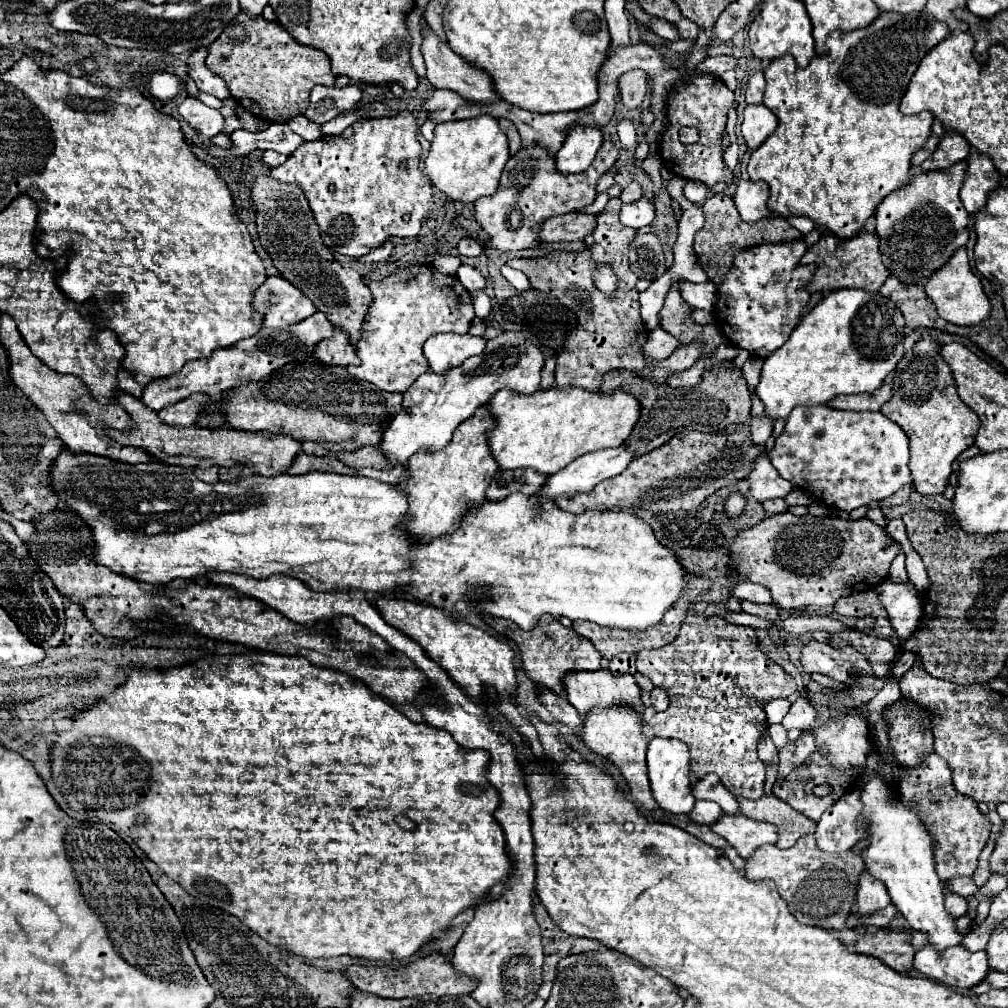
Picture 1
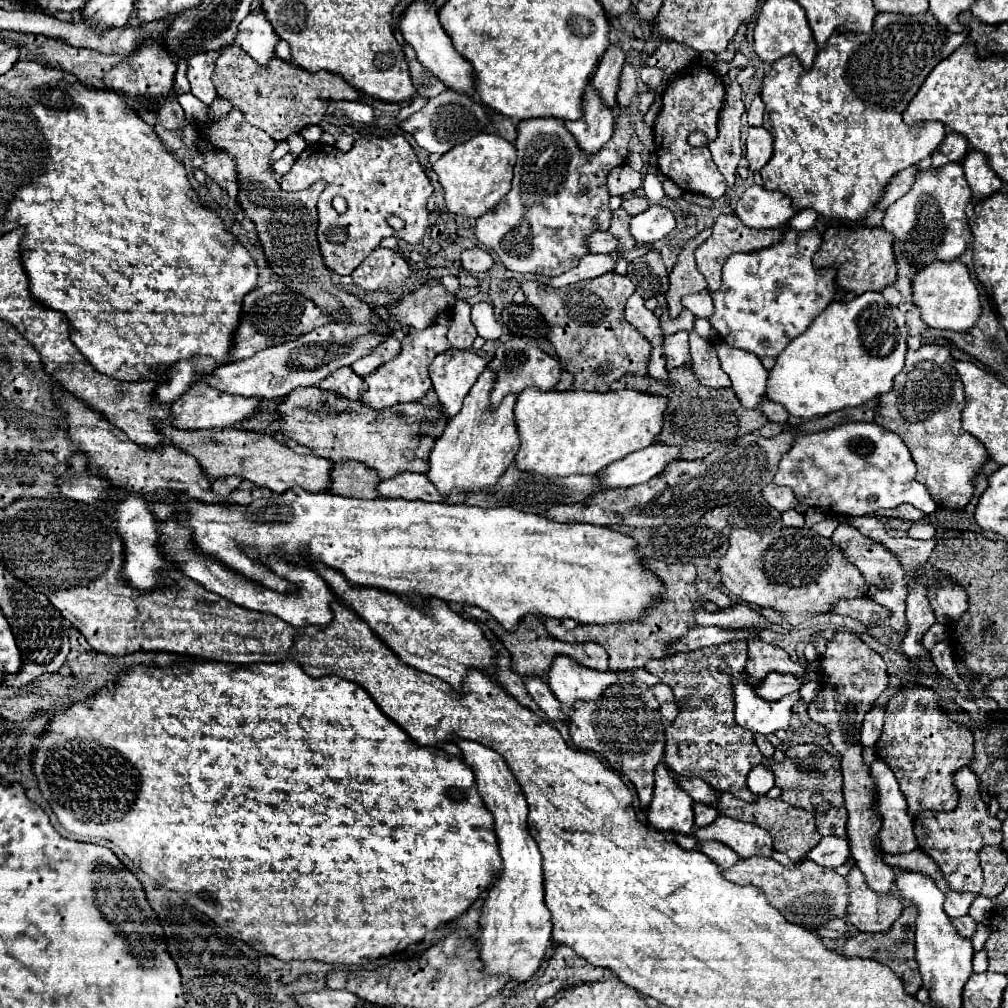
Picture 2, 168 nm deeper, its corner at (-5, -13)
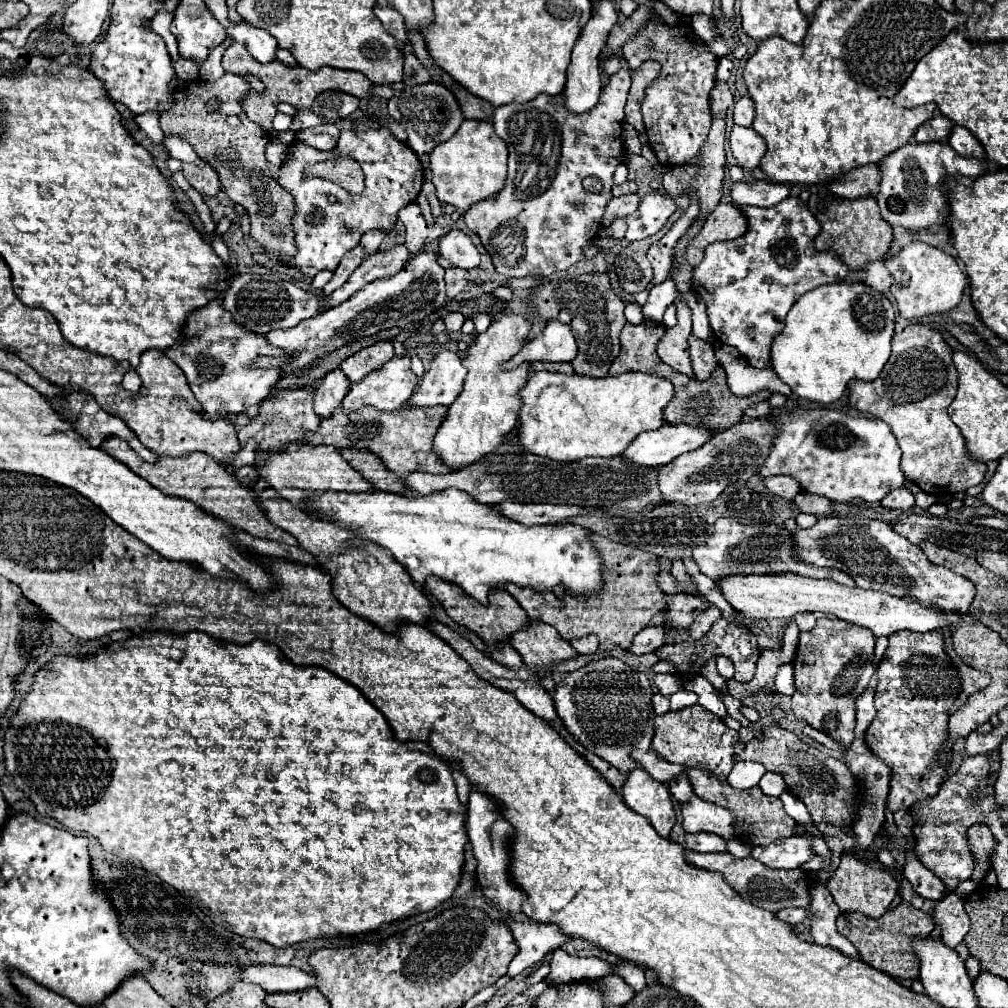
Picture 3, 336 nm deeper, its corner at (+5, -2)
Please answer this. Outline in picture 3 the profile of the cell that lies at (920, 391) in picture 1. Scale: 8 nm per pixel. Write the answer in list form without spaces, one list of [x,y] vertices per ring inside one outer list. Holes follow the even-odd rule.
[[[912,324],[912,326],[904,328],[904,332],[894,334],[892,356],[888,358],[880,378],[872,380],[872,382],[854,380],[848,384],[850,406],[858,408],[860,412],[872,414],[874,418],[884,420],[892,428],[892,432],[902,448],[900,468],[906,474],[906,478],[910,482],[914,482],[916,486],[920,486],[920,490],[934,494],[938,498],[952,496],[956,492],[964,492],[966,488],[980,484],[984,480],[984,472],[986,472],[986,464],[972,458],[970,452],[966,450],[966,440],[962,438],[958,426],[950,420],[950,416],[946,412],[946,408],[954,400],[956,388],[958,388],[958,374],[952,364],[950,346],[944,342],[944,338],[940,336],[938,330],[932,330],[922,324]]]

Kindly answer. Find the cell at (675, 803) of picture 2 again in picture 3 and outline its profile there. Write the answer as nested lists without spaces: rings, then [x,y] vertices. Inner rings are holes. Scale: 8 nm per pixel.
[[[636,768],[630,772],[622,788],[622,798],[634,812],[648,818],[660,836],[668,838],[676,822],[676,812],[666,784],[656,782],[646,774],[646,770]]]

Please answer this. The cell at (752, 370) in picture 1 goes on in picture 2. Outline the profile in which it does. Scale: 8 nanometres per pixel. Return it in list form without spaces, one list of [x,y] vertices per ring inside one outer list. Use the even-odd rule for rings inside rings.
[[[764,401],[764,405],[760,405],[760,411],[766,413],[768,419],[770,419],[772,423],[780,423],[780,425],[784,425],[784,423],[788,421],[788,411],[782,409],[782,405],[778,405],[778,403]]]

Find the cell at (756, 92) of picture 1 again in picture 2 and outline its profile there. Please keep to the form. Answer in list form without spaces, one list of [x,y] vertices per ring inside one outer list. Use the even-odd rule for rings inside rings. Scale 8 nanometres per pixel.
[[[756,95],[752,99],[752,103],[750,103],[750,109],[748,109],[748,125],[750,127],[760,127],[762,125],[762,117],[764,117],[764,103]]]

